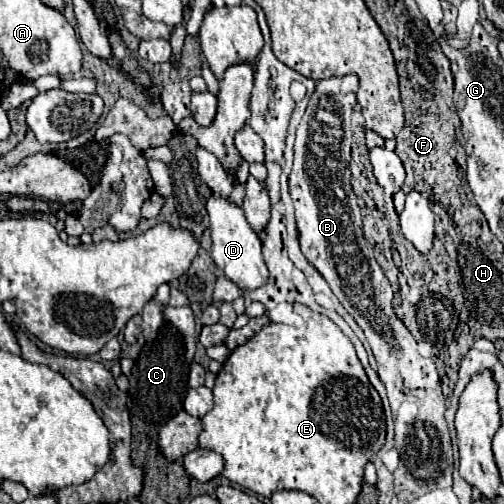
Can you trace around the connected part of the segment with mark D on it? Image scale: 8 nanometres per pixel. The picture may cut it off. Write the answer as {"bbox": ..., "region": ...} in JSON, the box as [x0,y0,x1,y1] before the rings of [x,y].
{"bbox":[207,194,267,290],"region":[[[213,194],[207,202],[207,214],[209,214],[209,230],[211,230],[211,258],[215,266],[241,290],[255,290],[263,284],[267,284],[267,266],[263,262],[261,254],[261,240],[249,226],[243,210],[235,204],[231,204],[225,198],[219,198]]]}

